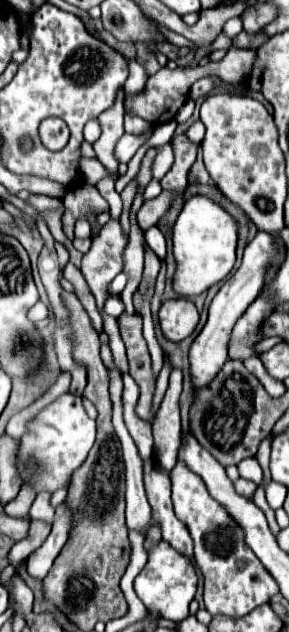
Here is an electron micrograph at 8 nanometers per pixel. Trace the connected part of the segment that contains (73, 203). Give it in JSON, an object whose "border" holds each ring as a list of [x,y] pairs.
{"border":[[[81,185],[73,191],[67,191],[63,197],[63,205],[65,205],[65,215],[63,215],[63,231],[70,240],[75,238],[74,228],[77,219],[87,219],[89,213],[103,213],[109,211],[107,201],[99,195],[97,187],[93,185]]]}

